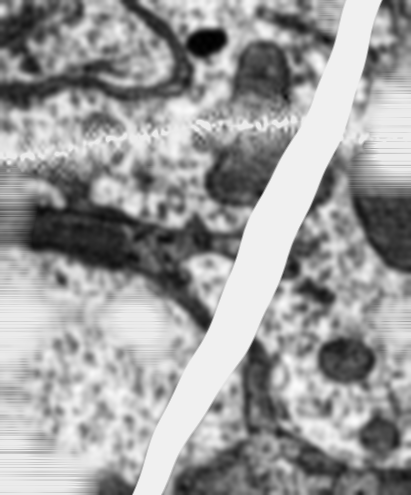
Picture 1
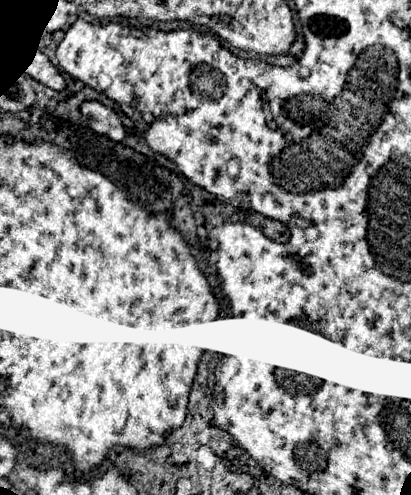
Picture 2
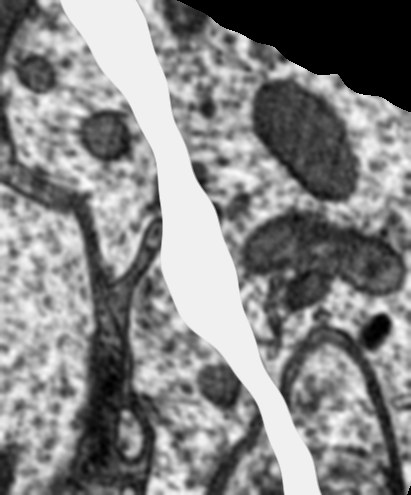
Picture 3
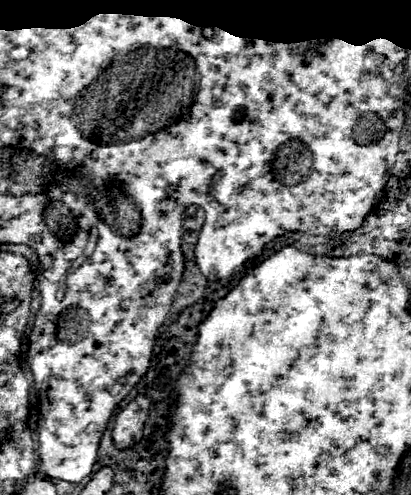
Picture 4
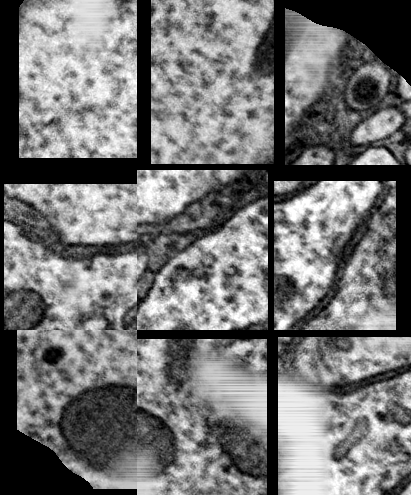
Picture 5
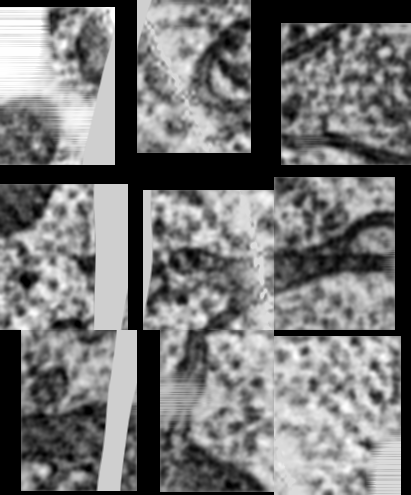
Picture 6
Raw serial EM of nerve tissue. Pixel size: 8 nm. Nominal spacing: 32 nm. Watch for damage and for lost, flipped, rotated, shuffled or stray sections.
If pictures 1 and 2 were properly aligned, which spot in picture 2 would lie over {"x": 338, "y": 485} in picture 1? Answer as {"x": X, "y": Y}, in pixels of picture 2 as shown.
{"x": 256, "y": 489}

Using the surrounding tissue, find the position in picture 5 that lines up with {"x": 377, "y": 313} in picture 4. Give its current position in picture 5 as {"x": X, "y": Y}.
{"x": 49, "y": 112}

